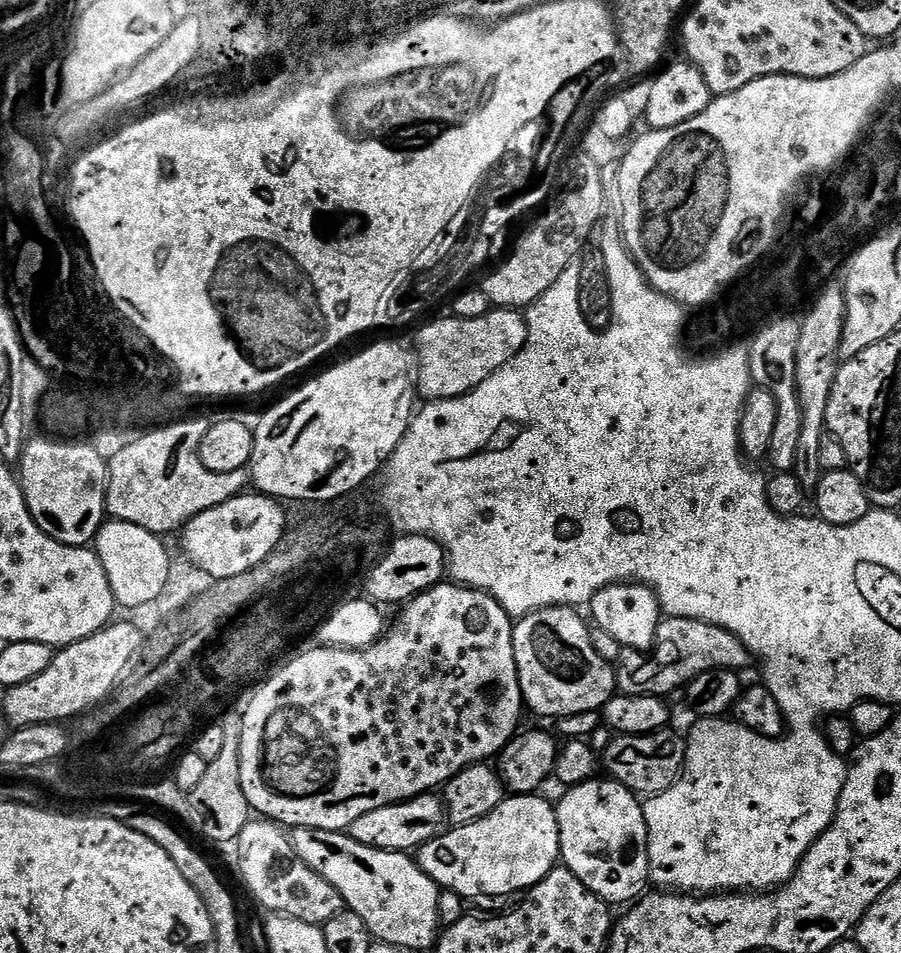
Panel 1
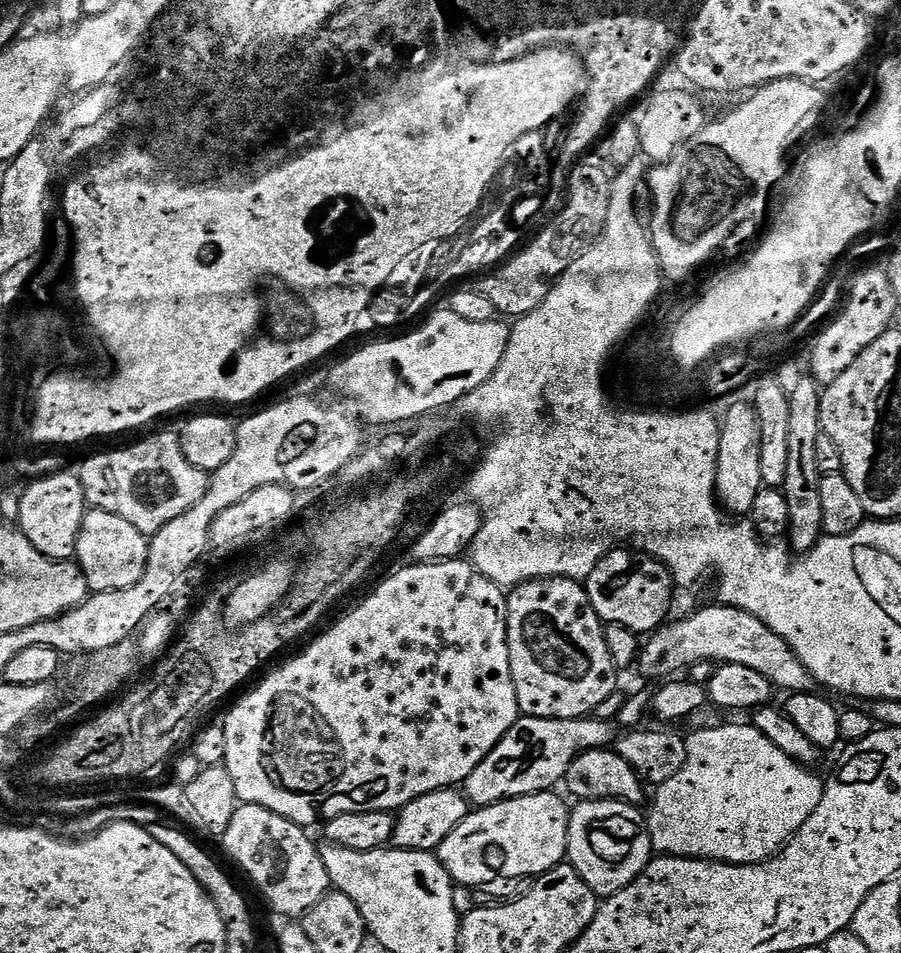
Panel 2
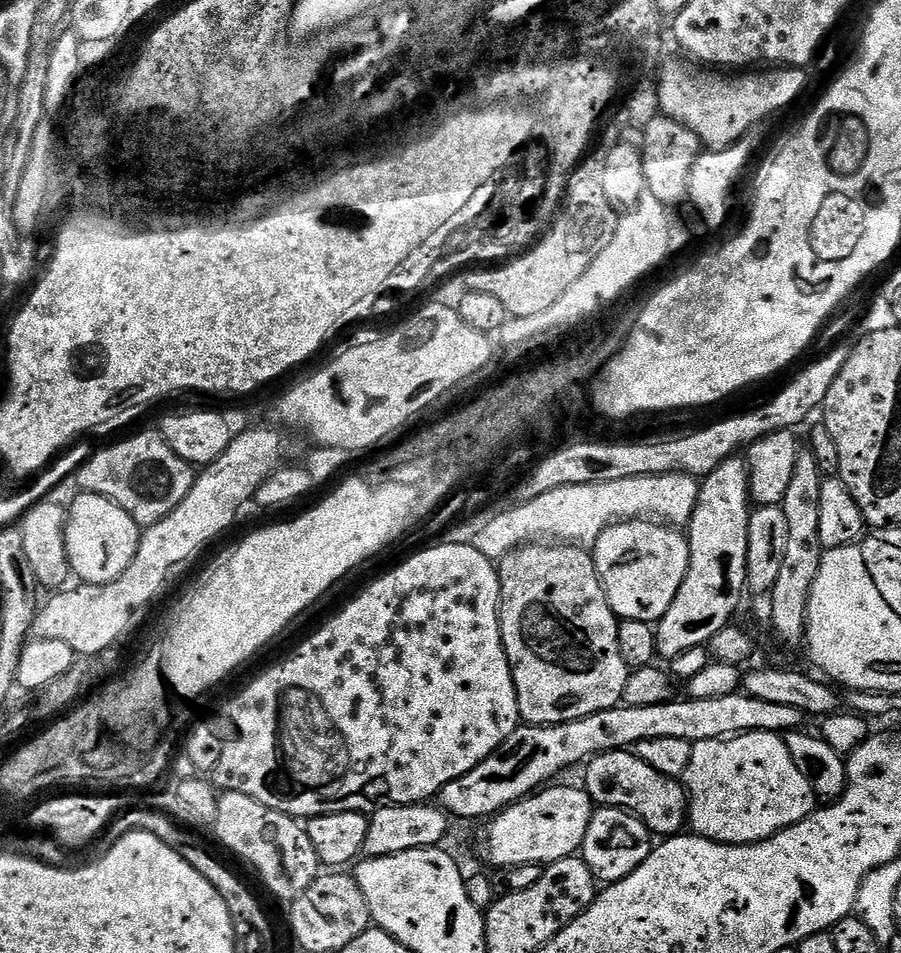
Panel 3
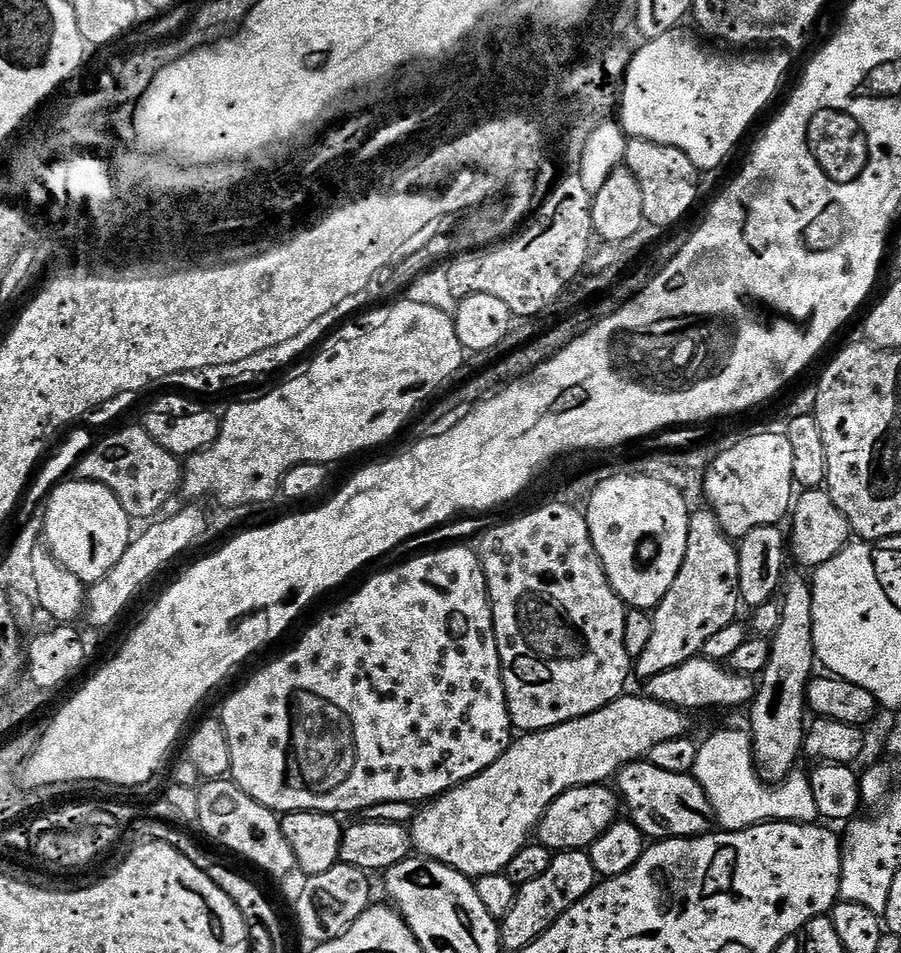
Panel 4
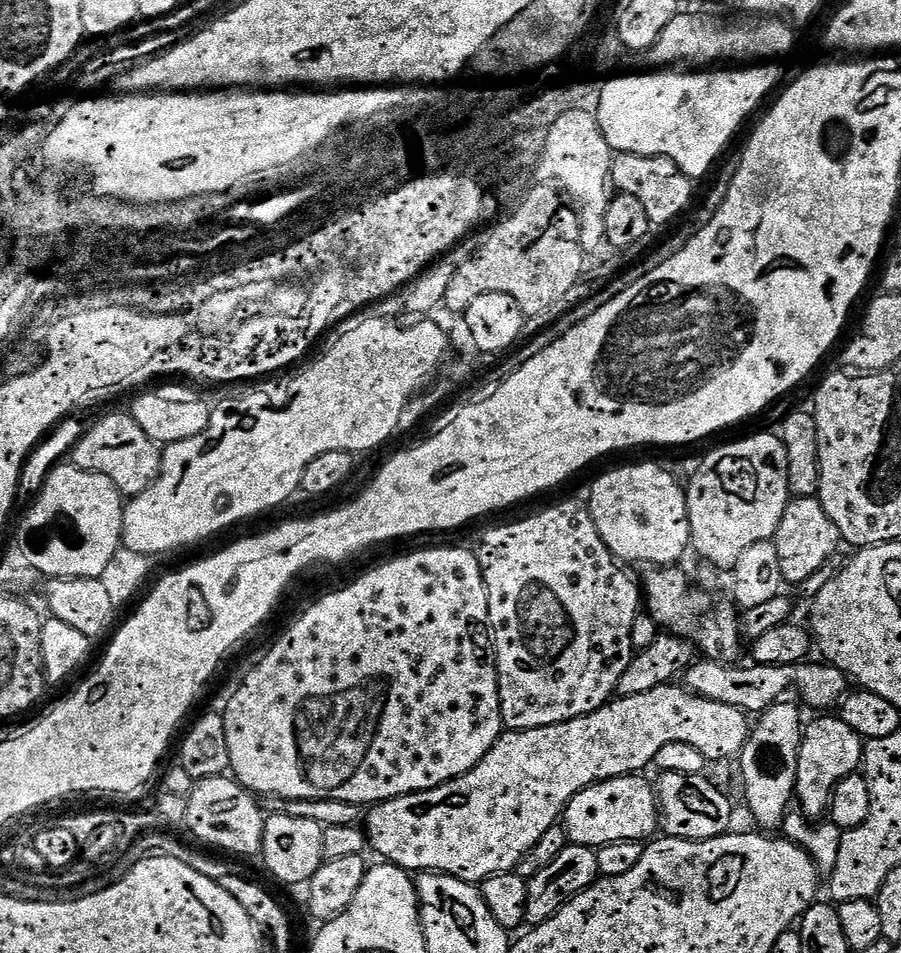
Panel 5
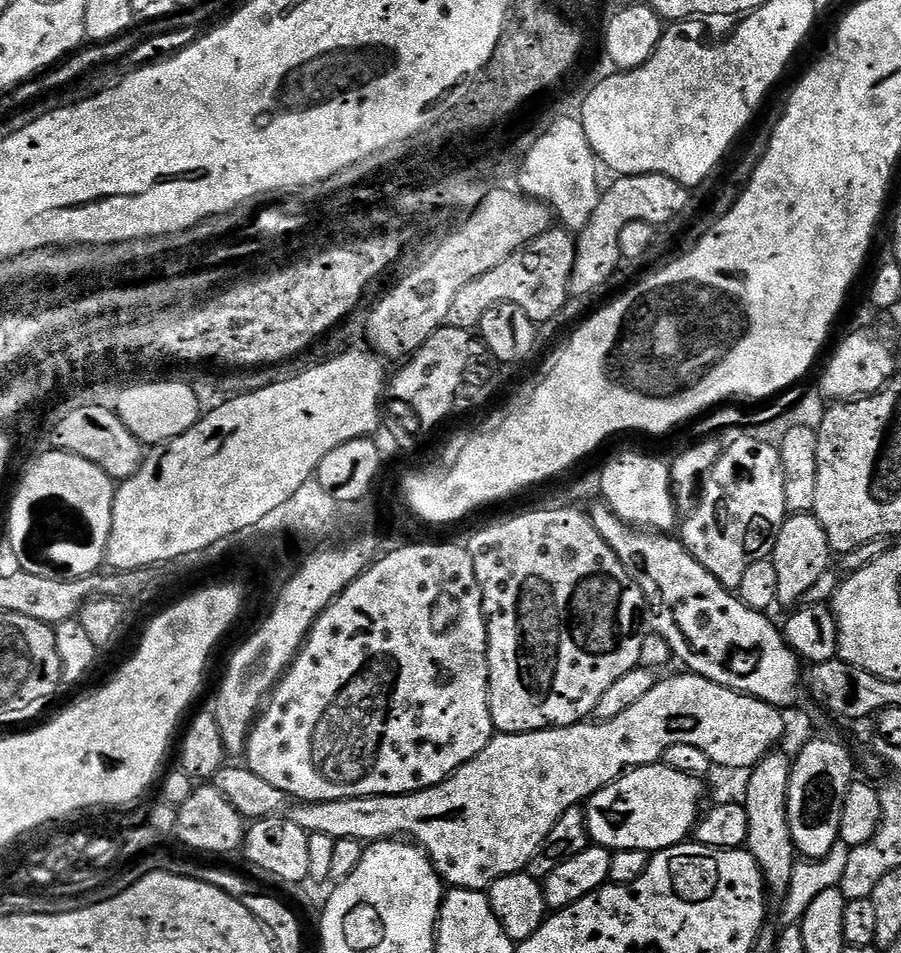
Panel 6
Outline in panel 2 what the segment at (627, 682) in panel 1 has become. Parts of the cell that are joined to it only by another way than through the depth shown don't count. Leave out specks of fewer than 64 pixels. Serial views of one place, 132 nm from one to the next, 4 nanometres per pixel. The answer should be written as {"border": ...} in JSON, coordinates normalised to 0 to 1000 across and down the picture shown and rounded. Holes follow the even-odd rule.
{"border":[[[798,632],[791,634],[729,659],[709,681],[708,701],[721,712],[731,715],[758,706],[772,694],[819,697],[846,707],[865,725],[872,724],[875,728],[909,725],[910,719],[906,712],[890,699],[880,680],[866,666],[859,665],[848,653],[830,641]]]}

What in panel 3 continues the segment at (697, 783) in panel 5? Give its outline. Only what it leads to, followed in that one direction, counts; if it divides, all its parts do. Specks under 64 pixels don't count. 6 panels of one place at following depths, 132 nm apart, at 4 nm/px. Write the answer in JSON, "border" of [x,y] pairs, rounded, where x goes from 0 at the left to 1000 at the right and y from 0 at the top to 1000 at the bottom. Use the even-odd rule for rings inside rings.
{"border":[[[705,788],[670,789],[658,793],[647,807],[646,826],[658,845],[671,848],[690,848],[707,856],[728,879],[749,877],[760,868],[764,858],[764,839],[754,817],[730,812],[726,804],[717,804]]]}

